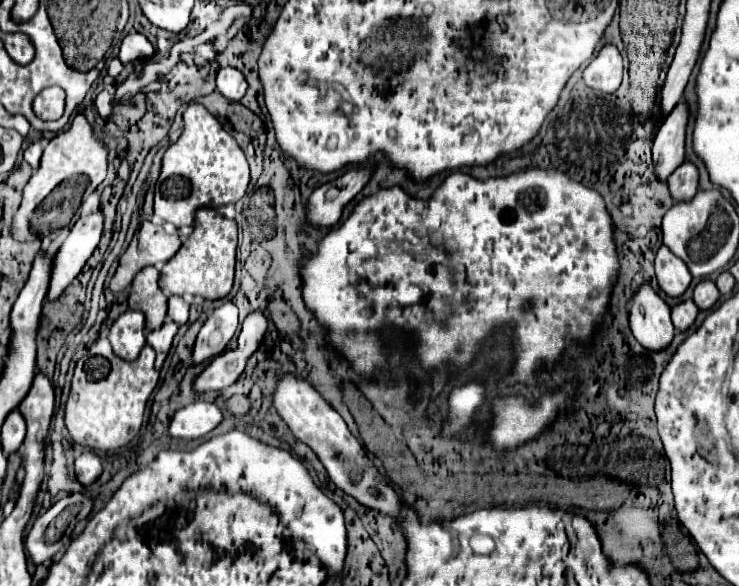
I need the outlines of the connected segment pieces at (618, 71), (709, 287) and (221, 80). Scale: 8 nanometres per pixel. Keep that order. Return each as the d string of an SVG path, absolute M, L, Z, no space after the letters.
M604 46L584 70L584 84L602 94L614 94L622 82L622 56L616 46Z
M704 278L704 280L700 280L700 282L696 284L696 288L694 288L694 302L696 302L698 308L706 310L706 308L714 306L714 302L716 302L718 298L720 298L720 290L716 288L714 280Z
M220 68L216 76L216 86L228 100L240 100L248 90L242 72L236 68Z

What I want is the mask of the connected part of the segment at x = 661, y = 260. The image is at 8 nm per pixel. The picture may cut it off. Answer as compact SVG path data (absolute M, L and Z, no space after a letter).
M660 246L654 266L656 266L658 284L668 296L680 296L686 292L692 274L688 272L688 266L678 256L674 256L668 246Z

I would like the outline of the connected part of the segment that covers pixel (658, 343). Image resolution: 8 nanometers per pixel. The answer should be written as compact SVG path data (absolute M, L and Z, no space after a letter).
M648 280L630 296L628 320L634 338L644 348L666 348L674 338L670 306L658 296Z

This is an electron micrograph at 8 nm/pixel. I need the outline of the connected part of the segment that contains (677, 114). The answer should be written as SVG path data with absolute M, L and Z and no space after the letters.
M680 100L674 110L666 116L662 122L654 146L652 146L652 158L656 164L656 174L660 180L666 180L668 174L674 172L674 168L680 166L686 152L686 124L688 124L688 102Z

